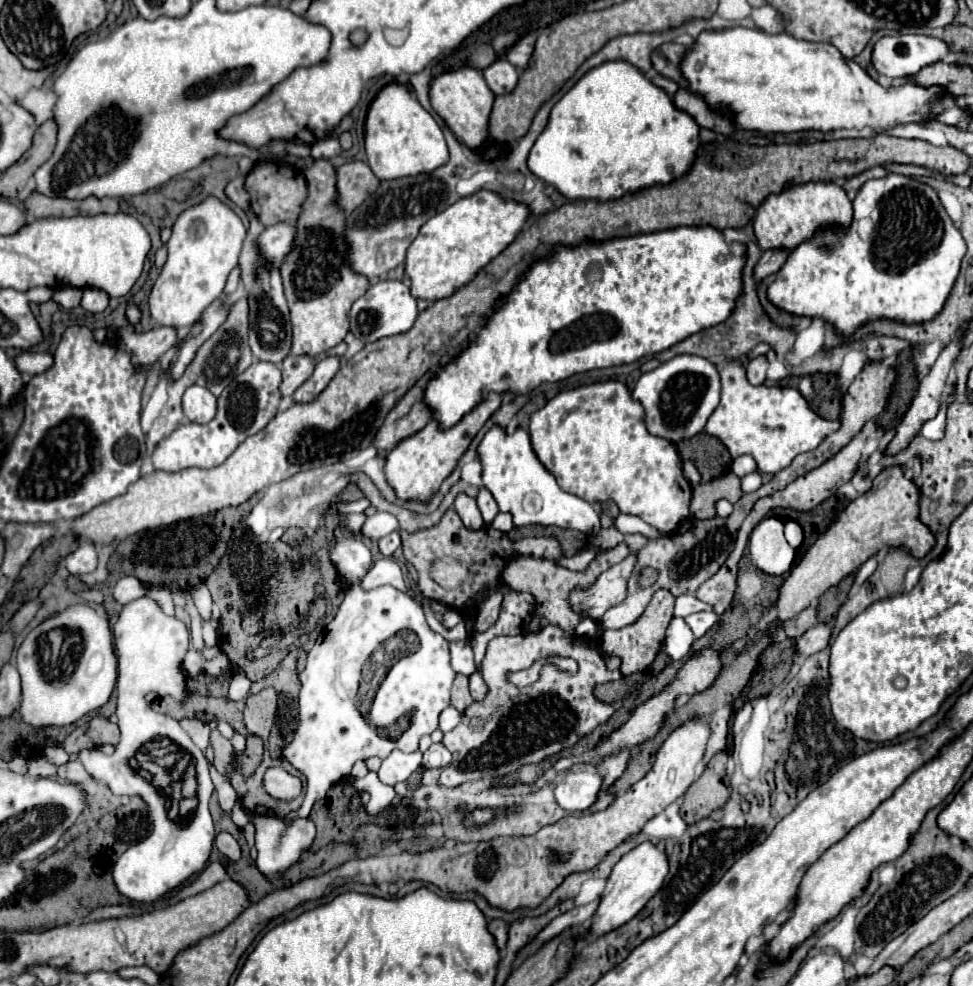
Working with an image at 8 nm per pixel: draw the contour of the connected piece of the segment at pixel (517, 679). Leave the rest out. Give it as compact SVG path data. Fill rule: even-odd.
M521 670L521 672L508 673L507 678L515 686L523 688L523 686L533 684L539 678L539 674L541 674L541 670Z

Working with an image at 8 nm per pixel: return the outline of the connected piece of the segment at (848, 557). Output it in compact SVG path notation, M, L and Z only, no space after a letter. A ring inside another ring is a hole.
M901 466L885 468L873 480L869 492L851 500L793 566L791 576L787 576L779 588L777 604L773 604L771 618L767 620L785 622L795 618L823 592L837 586L845 576L857 572L857 568L881 548L907 548L913 558L925 558L935 546L935 534L919 518L919 500L919 486L905 476Z

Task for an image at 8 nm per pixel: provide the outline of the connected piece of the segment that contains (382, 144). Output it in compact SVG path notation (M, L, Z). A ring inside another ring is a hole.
M391 82L379 90L365 120L365 152L373 174L379 180L431 172L449 160L447 142L435 118L419 104L405 84Z

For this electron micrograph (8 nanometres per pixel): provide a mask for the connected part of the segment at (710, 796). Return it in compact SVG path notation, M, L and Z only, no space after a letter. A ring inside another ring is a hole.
M717 754L703 776L685 792L681 806L681 818L687 824L697 824L699 820L711 816L711 812L723 808L731 796L729 778L725 774L727 754ZM721 764L721 766L719 766Z

